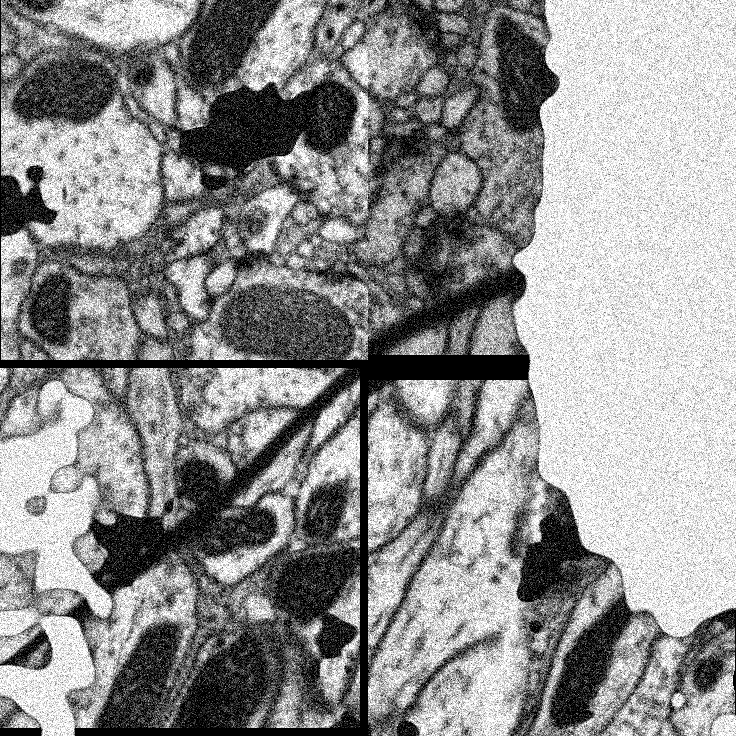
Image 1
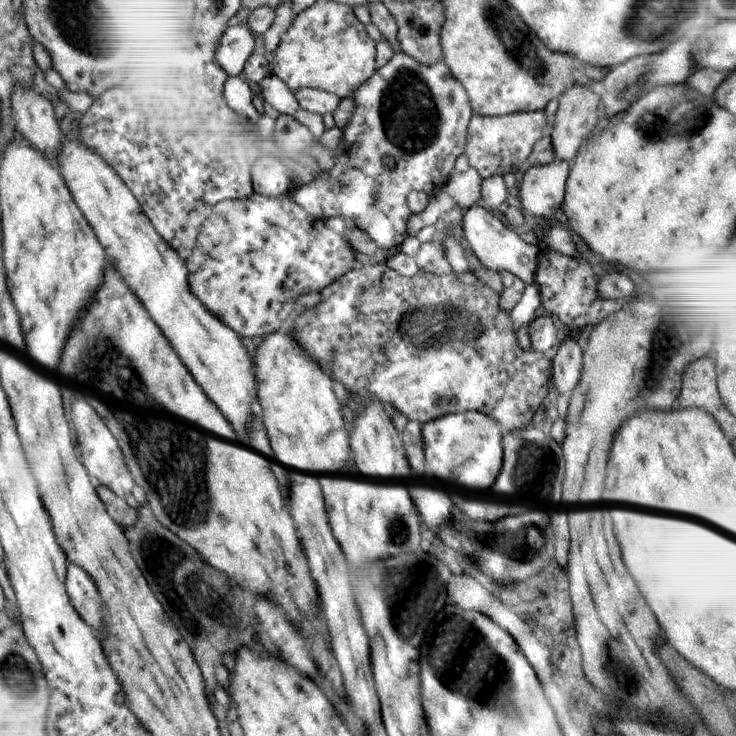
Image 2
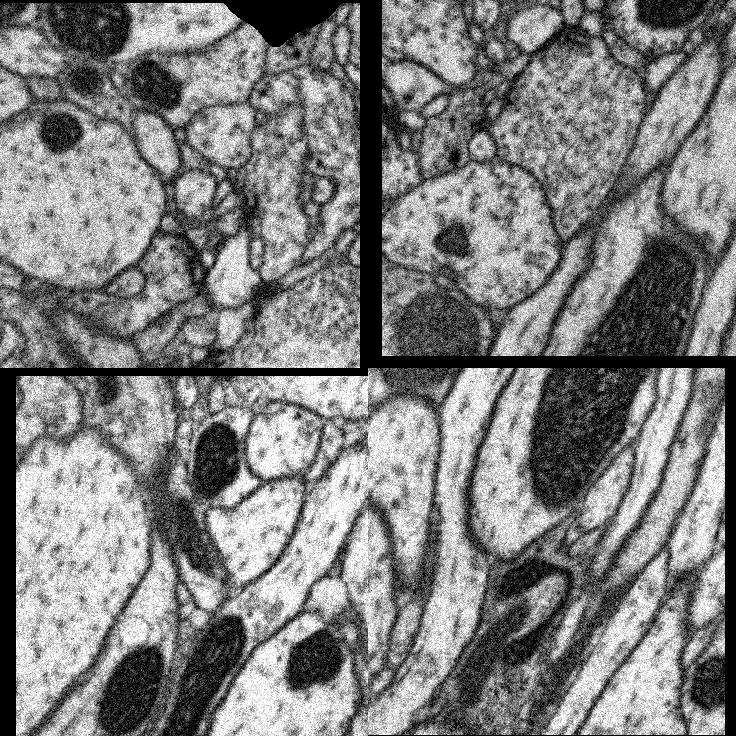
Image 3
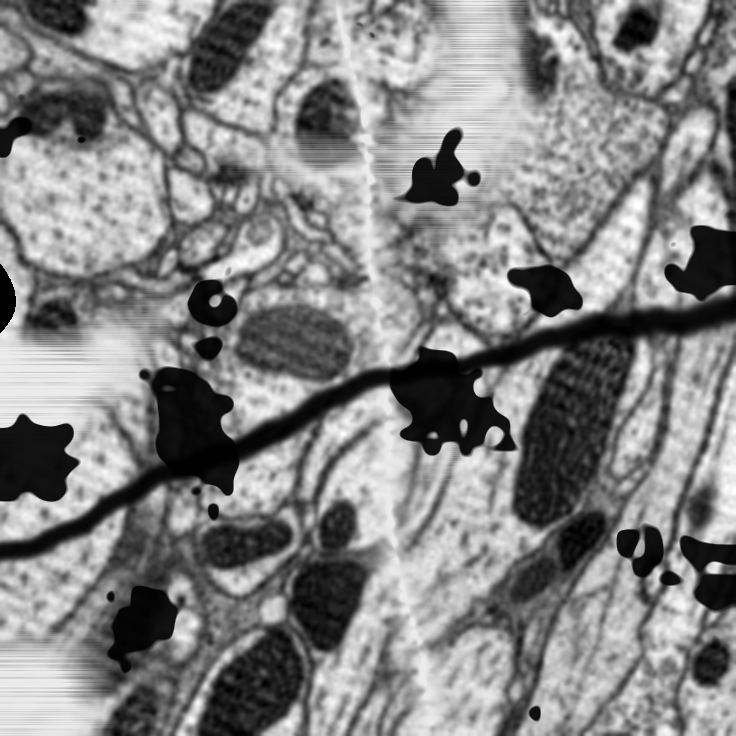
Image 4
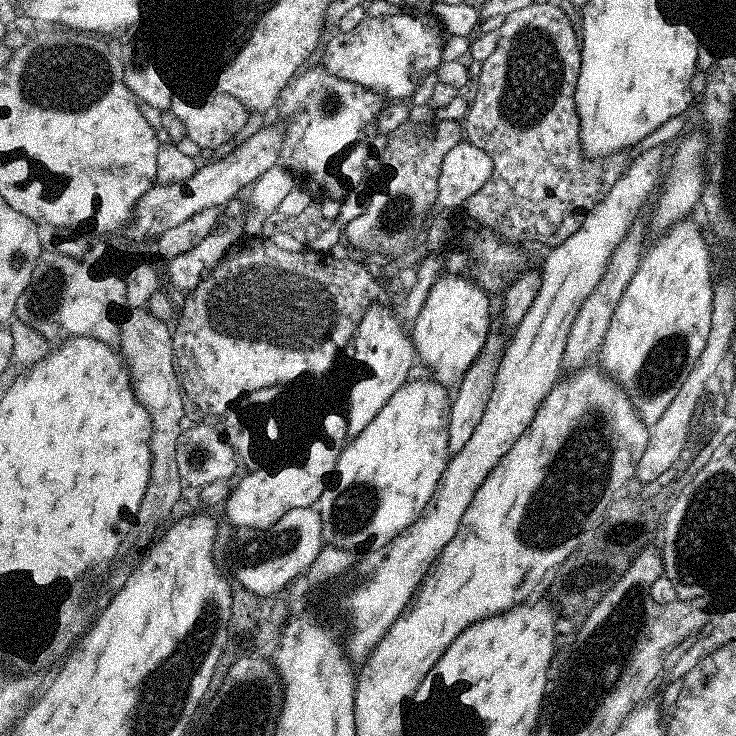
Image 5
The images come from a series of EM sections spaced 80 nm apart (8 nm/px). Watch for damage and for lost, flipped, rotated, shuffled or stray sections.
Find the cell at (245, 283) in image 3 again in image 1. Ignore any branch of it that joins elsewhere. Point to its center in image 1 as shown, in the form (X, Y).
(260, 222)

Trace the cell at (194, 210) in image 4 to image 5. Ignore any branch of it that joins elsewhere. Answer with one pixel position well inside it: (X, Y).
(174, 167)

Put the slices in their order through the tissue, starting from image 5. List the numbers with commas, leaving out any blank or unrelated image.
5, 1, 4, 2, 3

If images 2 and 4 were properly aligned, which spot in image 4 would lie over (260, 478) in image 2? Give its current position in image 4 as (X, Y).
(471, 463)

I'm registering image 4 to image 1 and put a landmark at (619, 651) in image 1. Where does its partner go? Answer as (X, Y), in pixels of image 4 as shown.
(618, 639)

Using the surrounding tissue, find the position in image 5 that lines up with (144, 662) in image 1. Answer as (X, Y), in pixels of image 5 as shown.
(164, 674)

